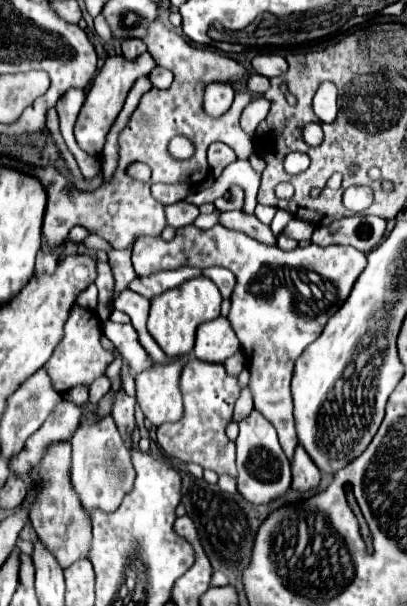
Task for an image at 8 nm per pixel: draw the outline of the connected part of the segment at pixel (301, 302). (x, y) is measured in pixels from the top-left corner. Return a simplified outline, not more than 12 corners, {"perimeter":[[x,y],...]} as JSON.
{"perimeter":[[221,226],[139,238],[137,276],[235,274],[229,322],[255,408],[297,446],[295,360],[343,306],[365,254],[261,244]]}

